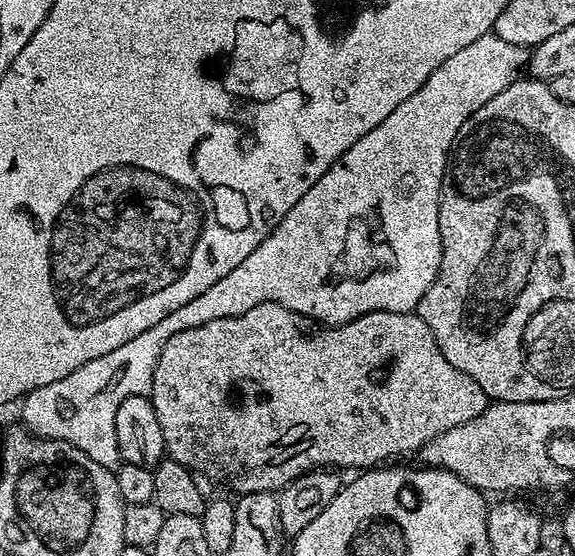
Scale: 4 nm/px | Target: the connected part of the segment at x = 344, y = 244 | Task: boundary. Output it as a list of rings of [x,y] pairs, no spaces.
[[[493,34],[476,38],[476,42],[464,46],[464,50],[452,54],[452,58],[448,58],[448,62],[444,62],[444,66],[436,66],[436,70],[432,70],[428,82],[424,82],[424,86],[420,86],[420,90],[416,90],[416,94],[412,94],[412,98],[400,102],[400,106],[396,106],[396,110],[392,110],[392,114],[388,114],[388,118],[384,118],[384,122],[380,122],[380,126],[376,126],[376,130],[368,130],[368,134],[364,134],[364,138],[360,138],[360,142],[356,142],[351,148],[344,150],[341,158],[319,178],[316,186],[312,186],[312,190],[308,190],[308,194],[304,194],[304,198],[300,198],[300,202],[296,202],[296,206],[292,206],[292,210],[288,210],[288,214],[284,214],[284,218],[272,229],[268,238],[264,238],[264,242],[260,242],[260,246],[256,246],[256,250],[252,250],[252,254],[248,254],[248,258],[244,258],[244,262],[240,262],[240,266],[236,266],[236,270],[232,270],[232,274],[220,278],[220,282],[216,282],[216,286],[208,286],[208,290],[204,290],[204,294],[200,294],[200,298],[192,298],[192,302],[188,302],[188,306],[180,306],[180,310],[172,310],[172,314],[160,318],[160,322],[156,322],[156,326],[144,330],[144,334],[136,334],[136,338],[124,342],[124,346],[120,346],[100,358],[92,358],[92,362],[84,362],[84,366],[80,366],[80,370],[72,370],[72,374],[60,378],[60,382],[52,382],[52,386],[40,386],[40,390],[29,392],[20,404],[23,420],[21,423],[26,431],[33,432],[36,436],[45,436],[48,440],[68,442],[72,446],[76,446],[76,450],[84,450],[84,454],[88,454],[88,458],[92,458],[92,462],[100,462],[100,466],[114,470],[119,467],[122,458],[116,442],[116,410],[120,410],[120,402],[124,402],[124,398],[145,396],[152,390],[152,378],[156,370],[156,362],[160,358],[160,350],[164,350],[164,342],[168,342],[168,338],[180,334],[180,330],[188,330],[192,326],[204,326],[204,322],[212,322],[216,318],[239,316],[244,314],[244,310],[252,310],[252,306],[260,306],[260,302],[276,302],[288,310],[296,310],[296,314],[304,314],[308,318],[312,318],[323,326],[346,324],[369,312],[415,311],[420,298],[424,298],[428,286],[432,286],[432,282],[440,270],[442,243],[440,242],[438,211],[442,197],[442,180],[446,177],[446,163],[450,160],[450,151],[454,145],[456,134],[460,134],[460,126],[464,126],[464,122],[468,122],[468,118],[472,114],[476,114],[476,110],[480,110],[480,106],[484,106],[484,102],[492,102],[492,98],[496,98],[496,94],[500,94],[500,90],[508,90],[508,86],[512,86],[512,82],[523,75],[527,64],[527,49],[512,46],[512,42],[504,42],[504,38]]]

